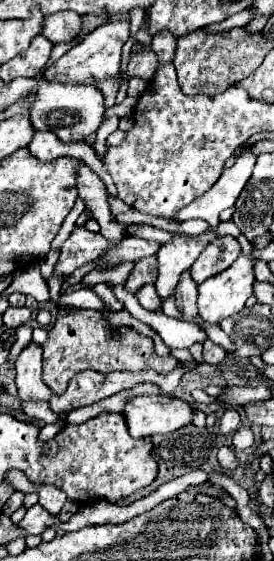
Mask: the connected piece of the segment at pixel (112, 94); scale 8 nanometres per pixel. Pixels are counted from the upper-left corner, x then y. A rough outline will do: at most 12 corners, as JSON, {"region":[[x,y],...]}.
{"region":[[106,80],[95,85],[103,97],[105,107],[115,103],[119,81]]}

